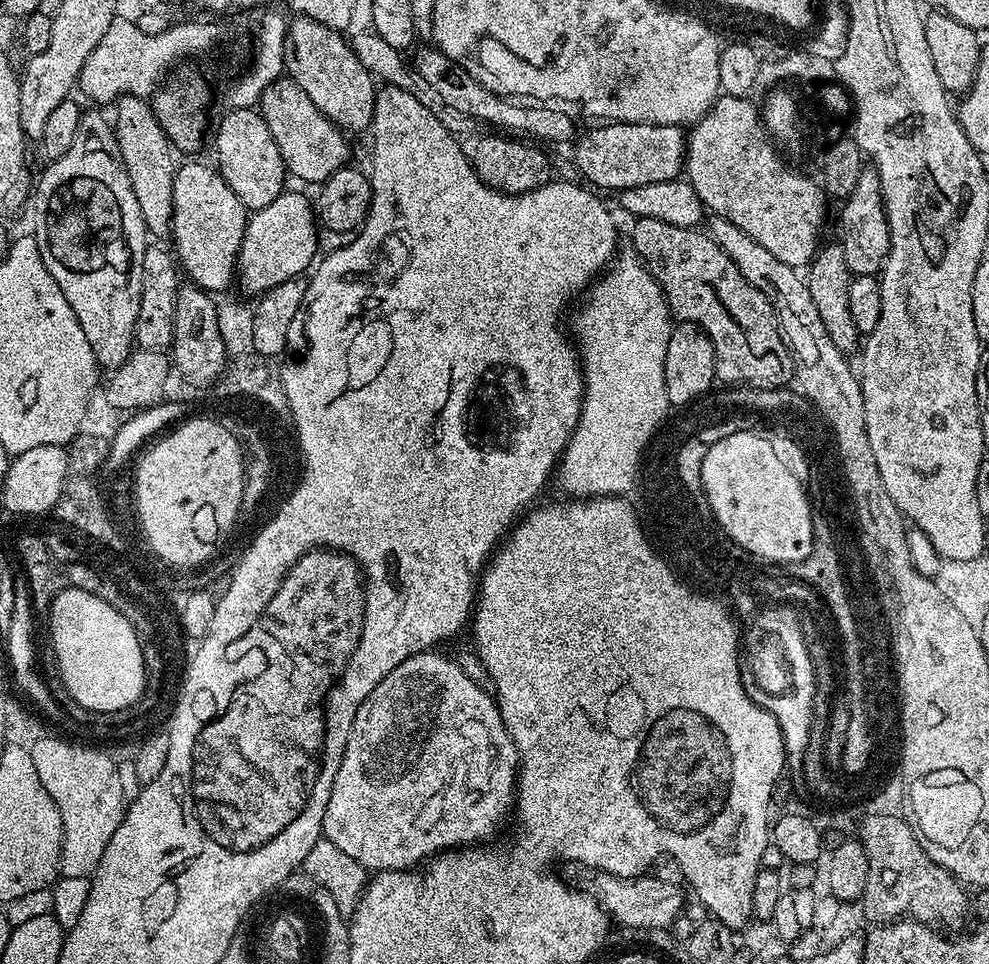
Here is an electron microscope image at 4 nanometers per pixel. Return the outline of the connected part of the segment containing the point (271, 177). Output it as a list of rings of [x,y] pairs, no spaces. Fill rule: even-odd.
[[[233,107],[232,112],[228,112],[220,120],[220,125],[215,125],[214,136],[216,132],[216,161],[214,161],[215,167],[220,173],[220,177],[226,182],[226,186],[230,186],[230,190],[234,190],[234,194],[238,194],[238,202],[242,202],[242,206],[248,209],[249,213],[262,210],[262,206],[270,206],[270,202],[274,202],[274,198],[278,198],[286,191],[286,169],[282,162],[282,154],[278,154],[278,142],[274,142],[274,134],[270,134],[270,126],[266,126],[266,118],[262,118],[262,114],[256,108],[237,108]]]

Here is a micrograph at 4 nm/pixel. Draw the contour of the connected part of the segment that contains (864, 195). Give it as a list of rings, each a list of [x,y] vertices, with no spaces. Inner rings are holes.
[[[868,166],[863,169],[853,192],[842,200],[844,209],[840,212],[840,228],[844,231],[842,243],[846,254],[846,266],[853,276],[876,276],[884,267],[884,260],[888,257],[890,246],[890,230],[888,229],[888,215],[884,209],[884,195],[880,189],[880,175],[875,167]]]

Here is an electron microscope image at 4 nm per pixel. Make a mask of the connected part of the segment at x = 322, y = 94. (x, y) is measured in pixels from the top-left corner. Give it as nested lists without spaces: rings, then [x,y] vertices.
[[[293,15],[288,25],[288,33],[284,35],[284,70],[295,84],[306,90],[310,102],[318,106],[318,110],[326,119],[344,129],[345,133],[353,134],[352,132],[360,132],[363,128],[364,131],[371,129],[378,88],[374,83],[374,77],[363,68],[355,56],[351,43],[340,36],[343,35],[337,29],[326,26],[314,18]]]

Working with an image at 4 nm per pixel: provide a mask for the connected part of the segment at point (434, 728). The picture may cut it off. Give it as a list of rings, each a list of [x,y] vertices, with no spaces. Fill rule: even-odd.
[[[429,650],[419,652],[402,666],[394,666],[374,690],[358,706],[358,714],[354,714],[354,726],[350,730],[350,738],[346,738],[346,750],[342,754],[342,762],[338,766],[338,774],[334,774],[334,782],[330,790],[330,802],[326,802],[324,811],[323,839],[334,842],[338,850],[350,854],[354,862],[358,862],[369,873],[377,872],[403,872],[406,868],[415,868],[437,856],[440,852],[455,850],[465,846],[480,846],[500,828],[504,819],[509,819],[514,808],[516,795],[516,777],[518,775],[518,757],[512,735],[506,730],[502,722],[500,707],[496,705],[493,693],[487,687],[483,688],[476,680],[471,680],[458,665],[444,656],[439,656],[439,651]]]

